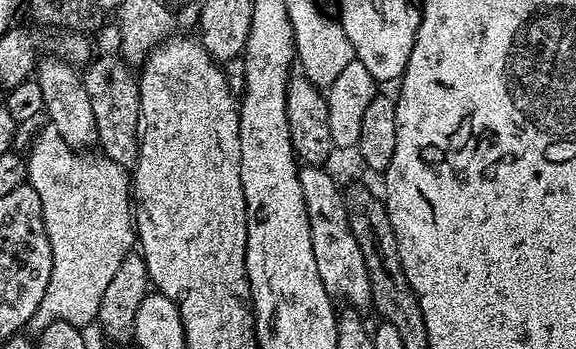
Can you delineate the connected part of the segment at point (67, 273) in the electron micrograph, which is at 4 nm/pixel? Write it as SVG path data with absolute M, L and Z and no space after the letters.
M44 127L44 131L36 137L35 144L31 147L31 155L26 156L27 182L33 189L37 189L37 197L41 197L45 233L53 249L49 289L45 289L41 305L37 305L34 322L46 325L53 321L69 321L69 325L83 329L86 328L86 323L94 324L98 320L101 297L109 281L113 281L117 269L121 269L125 257L132 254L136 246L137 227L133 222L133 195L129 190L129 175L124 168L106 159L102 153L84 153L70 147L55 127Z

